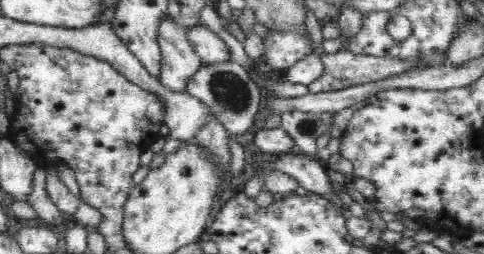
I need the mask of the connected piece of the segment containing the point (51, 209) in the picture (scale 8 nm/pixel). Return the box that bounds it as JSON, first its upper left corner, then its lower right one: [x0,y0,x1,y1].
[27,166,65,226]

